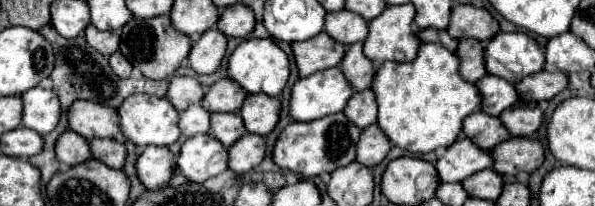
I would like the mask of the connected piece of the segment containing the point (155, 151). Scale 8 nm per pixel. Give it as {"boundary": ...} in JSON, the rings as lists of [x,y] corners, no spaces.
{"boundary":[[[146,146],[144,152],[134,162],[136,176],[142,182],[142,186],[148,190],[166,186],[172,178],[174,166],[176,158],[168,148],[162,146]]]}

